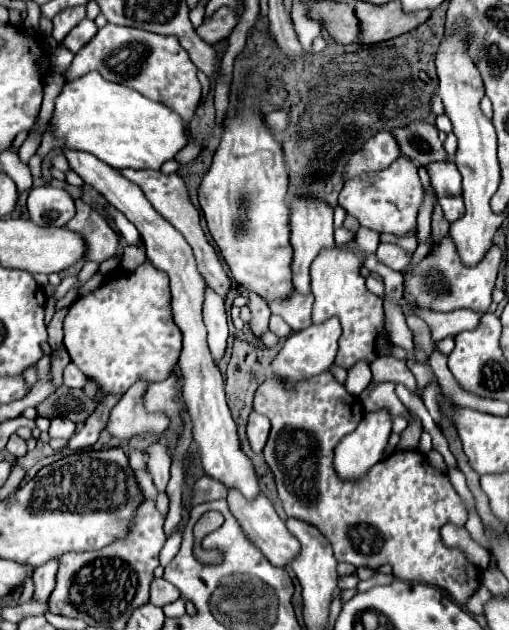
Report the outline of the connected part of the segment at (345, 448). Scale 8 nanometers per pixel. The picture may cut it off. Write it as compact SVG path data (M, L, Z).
M386 411L366 413L360 425L334 451L334 471L344 481L362 479L380 459L390 437L392 417Z

